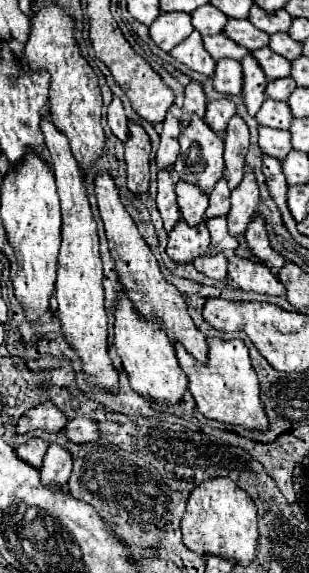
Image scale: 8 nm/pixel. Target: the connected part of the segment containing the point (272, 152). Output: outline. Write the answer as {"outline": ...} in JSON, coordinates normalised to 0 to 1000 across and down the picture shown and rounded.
{"outline":[[[841,218],[835,229],[841,229],[835,253],[841,253],[848,267],[861,267],[874,274],[893,274],[893,277],[919,277],[945,264],[939,229],[874,225],[874,222],[848,222],[848,218]]]}

